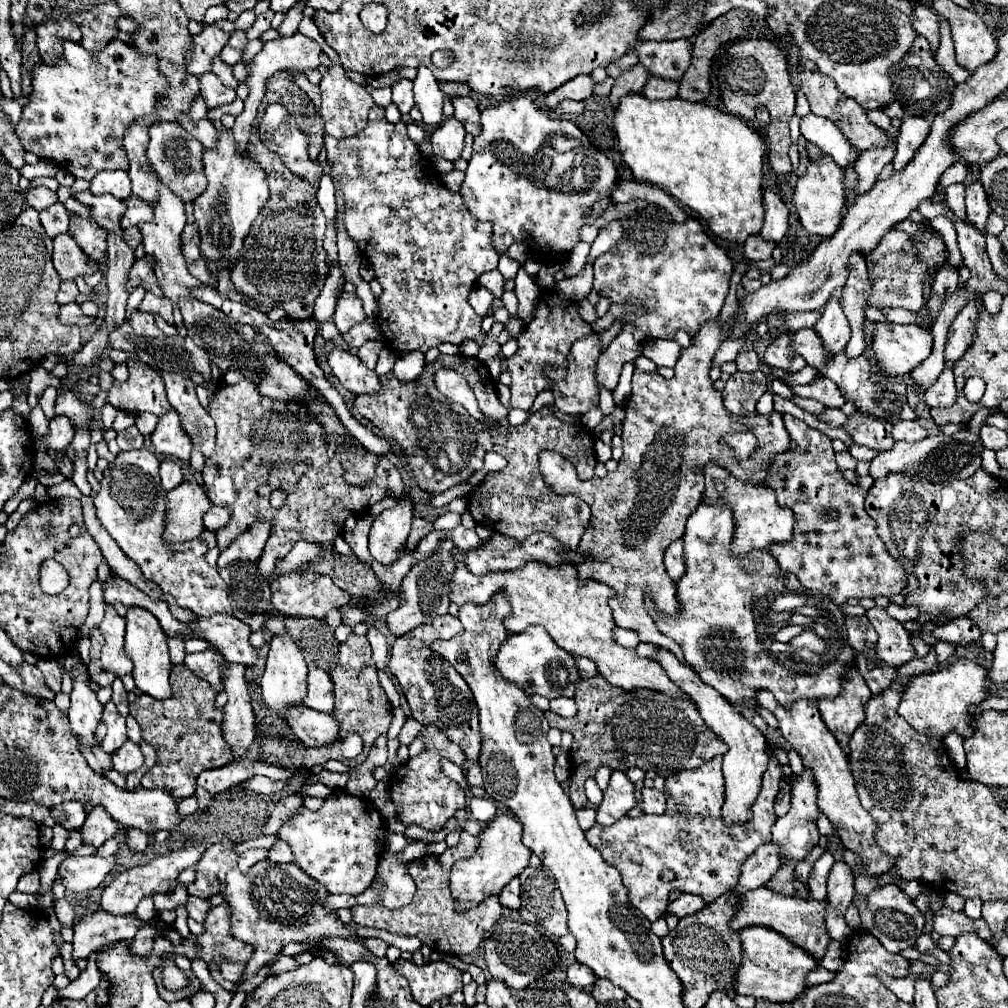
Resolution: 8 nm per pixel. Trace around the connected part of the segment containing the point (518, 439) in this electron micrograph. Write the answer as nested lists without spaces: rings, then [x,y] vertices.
[[[543,407],[531,413],[529,419],[521,425],[515,425],[515,427],[509,425],[507,439],[499,437],[495,421],[489,419],[487,425],[493,433],[493,445],[495,445],[493,451],[507,459],[507,467],[497,473],[485,475],[485,479],[469,493],[467,513],[479,525],[485,525],[491,531],[511,537],[517,543],[523,543],[525,537],[533,533],[547,533],[557,541],[561,541],[563,549],[575,551],[585,531],[585,525],[589,523],[589,517],[591,517],[589,505],[575,495],[553,495],[553,491],[545,487],[541,481],[537,455],[543,449],[557,451],[575,465],[579,479],[591,479],[593,467],[597,463],[595,449],[593,449],[593,433],[583,423],[559,421],[557,417],[553,417],[551,407]]]

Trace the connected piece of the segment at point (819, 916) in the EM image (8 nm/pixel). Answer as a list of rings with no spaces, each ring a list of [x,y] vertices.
[[[757,887],[753,891],[747,891],[739,899],[739,909],[735,917],[729,921],[729,927],[733,931],[751,927],[751,925],[761,925],[775,929],[783,937],[787,937],[791,943],[807,951],[811,957],[821,959],[825,955],[827,943],[831,941],[829,933],[825,931],[825,901],[815,901],[815,899],[797,899],[797,897],[785,897],[779,893],[773,893],[771,889]]]

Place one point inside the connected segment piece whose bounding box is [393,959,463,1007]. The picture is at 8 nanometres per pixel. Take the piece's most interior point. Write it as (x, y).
(430, 982)

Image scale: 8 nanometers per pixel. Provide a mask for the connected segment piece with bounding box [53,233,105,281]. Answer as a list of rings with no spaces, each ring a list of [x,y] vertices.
[[[67,233],[57,235],[53,239],[53,243],[55,243],[53,265],[63,281],[75,279],[77,275],[87,275],[87,273],[95,273],[95,271],[105,269],[105,265],[99,261],[93,267],[89,267],[89,257],[77,247],[77,243]]]

